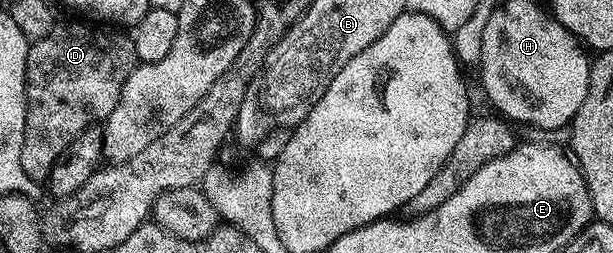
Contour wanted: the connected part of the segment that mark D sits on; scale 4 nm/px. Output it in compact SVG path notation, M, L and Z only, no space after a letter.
M73 21L70 25L57 23L45 38L34 41L29 46L25 60L25 134L21 162L23 171L32 181L48 182L49 172L66 147L83 130L109 118L111 111L115 111L115 103L119 103L123 83L127 83L131 71L138 64L136 43L128 32L102 27L97 23L89 24L93 25L84 25L81 21Z

